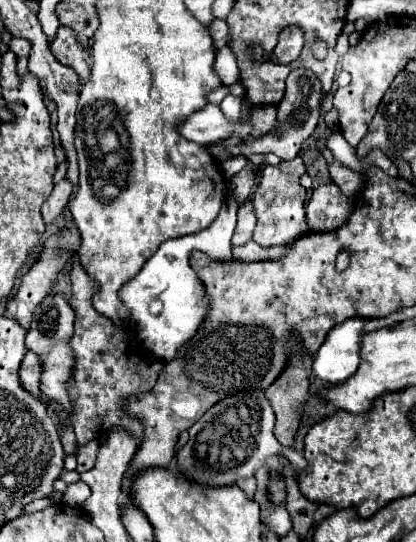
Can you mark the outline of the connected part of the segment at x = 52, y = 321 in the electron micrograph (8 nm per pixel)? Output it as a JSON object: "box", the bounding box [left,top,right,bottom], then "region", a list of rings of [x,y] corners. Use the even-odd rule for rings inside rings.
{"box":[25,294,73,410],"region":[[[59,294],[45,296],[41,306],[33,314],[33,322],[27,332],[25,342],[29,350],[41,354],[41,360],[45,366],[45,374],[41,376],[41,392],[45,394],[47,400],[57,400],[67,410],[71,408],[71,404],[69,404],[69,396],[65,390],[65,382],[71,378],[71,372],[73,372],[73,354],[69,350],[71,336],[73,336],[73,310],[69,302]]]}

